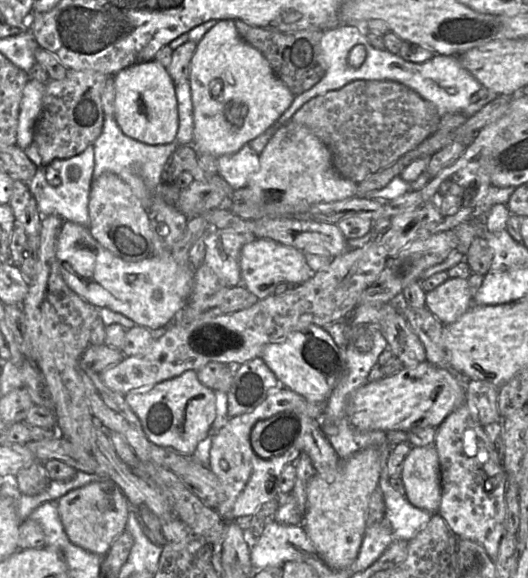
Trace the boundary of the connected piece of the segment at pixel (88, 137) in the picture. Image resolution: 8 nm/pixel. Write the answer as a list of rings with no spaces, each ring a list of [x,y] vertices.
[[[68,70],[64,79],[46,82],[33,138],[43,165],[80,154],[100,136],[104,124],[102,93],[109,77],[93,70]]]

